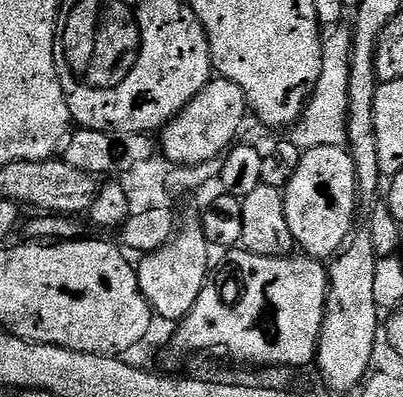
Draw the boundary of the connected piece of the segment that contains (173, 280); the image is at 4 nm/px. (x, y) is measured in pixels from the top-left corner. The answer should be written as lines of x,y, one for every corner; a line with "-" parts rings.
195,214
188,216
183,223
181,220
180,226
175,230
174,238
164,244
159,251
143,254
139,258
142,260
137,260
138,284
151,312
157,318
159,315
162,319
180,321
190,312
192,305
196,305
196,297
200,297
212,271
210,254
212,248
206,240
201,218

